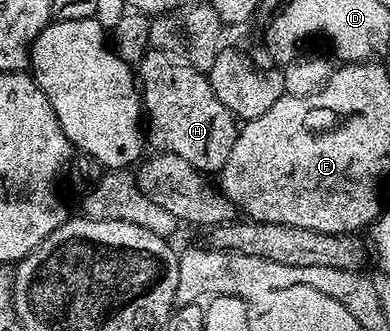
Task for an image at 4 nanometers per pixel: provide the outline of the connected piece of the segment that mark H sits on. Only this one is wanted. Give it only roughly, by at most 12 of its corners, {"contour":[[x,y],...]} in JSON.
{"contour":[[168,51],[136,63],[149,145],[221,171],[240,126]]}

